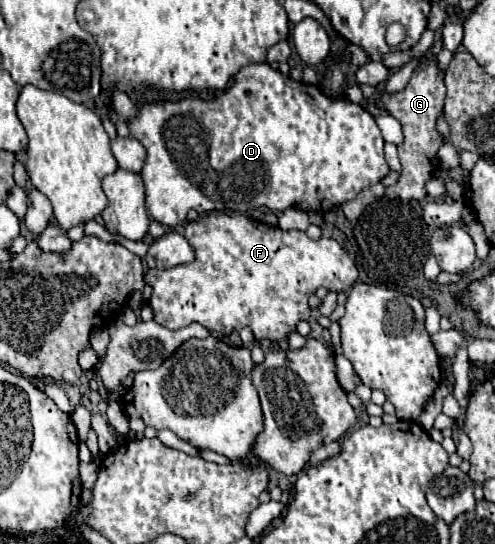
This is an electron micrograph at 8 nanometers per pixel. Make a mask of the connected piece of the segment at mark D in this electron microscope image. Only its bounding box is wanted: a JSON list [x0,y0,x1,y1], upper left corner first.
[129,64,387,228]

